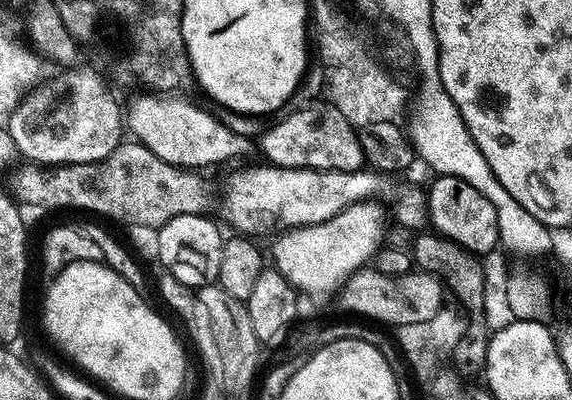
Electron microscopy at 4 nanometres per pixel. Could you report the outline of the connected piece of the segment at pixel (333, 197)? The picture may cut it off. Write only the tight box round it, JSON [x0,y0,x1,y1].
[222,165,388,237]

